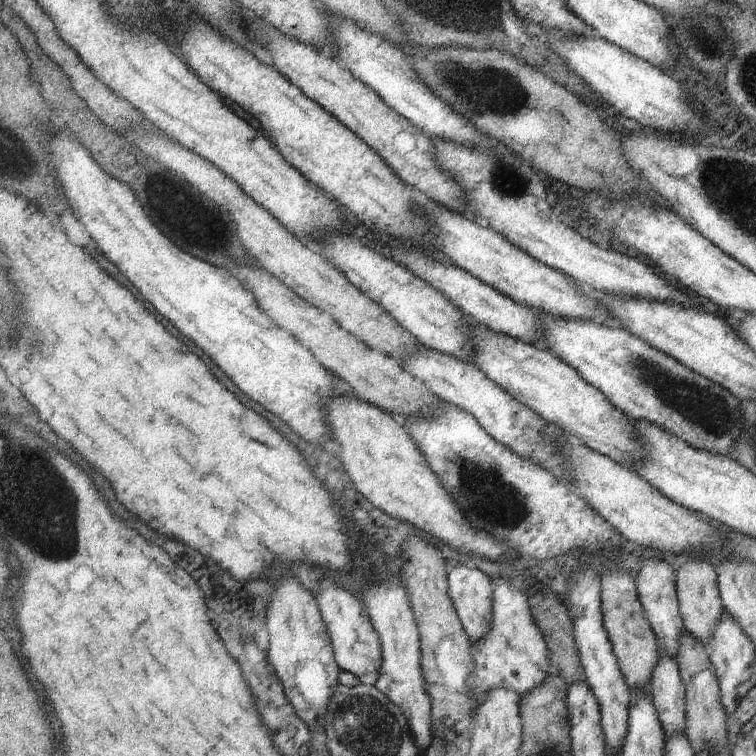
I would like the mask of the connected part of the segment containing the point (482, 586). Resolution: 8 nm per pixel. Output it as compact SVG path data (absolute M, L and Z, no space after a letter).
M468 560L467 563L453 566L453 570L449 569L448 581L457 614L470 638L479 644L492 629L493 580L485 572L472 567Z

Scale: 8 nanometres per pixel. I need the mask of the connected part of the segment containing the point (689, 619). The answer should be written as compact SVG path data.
M693 559L683 564L676 573L676 587L686 626L685 630L691 637L696 638L704 648L709 646L712 632L715 631L721 616L720 594L717 594L715 571L705 560Z

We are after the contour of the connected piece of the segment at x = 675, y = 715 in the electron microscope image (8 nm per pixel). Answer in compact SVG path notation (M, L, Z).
M662 649L660 661L650 680L650 690L667 739L685 734L687 703L680 665Z

